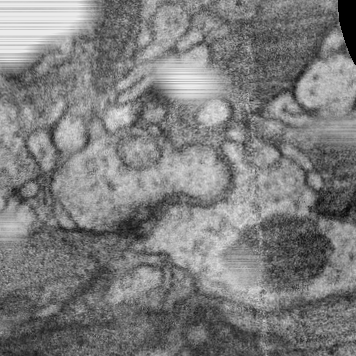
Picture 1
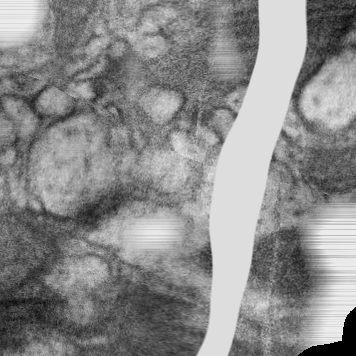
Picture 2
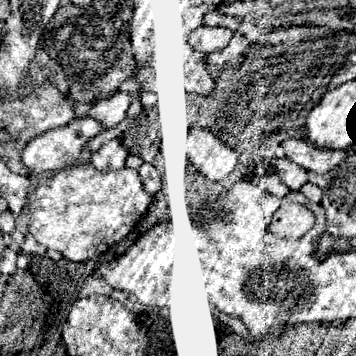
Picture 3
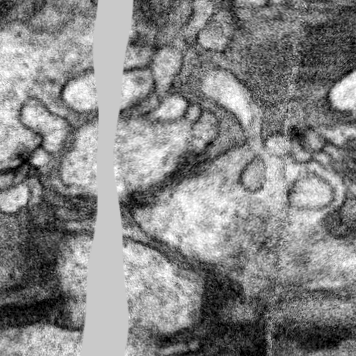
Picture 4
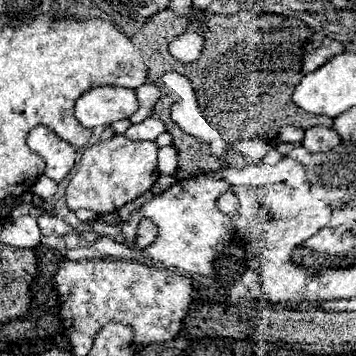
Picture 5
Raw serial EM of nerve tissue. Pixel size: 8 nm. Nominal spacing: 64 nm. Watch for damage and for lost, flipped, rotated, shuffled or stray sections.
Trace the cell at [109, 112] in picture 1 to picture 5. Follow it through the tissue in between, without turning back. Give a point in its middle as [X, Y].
[148, 130]

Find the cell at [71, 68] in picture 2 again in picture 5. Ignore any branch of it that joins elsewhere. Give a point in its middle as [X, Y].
[102, 106]

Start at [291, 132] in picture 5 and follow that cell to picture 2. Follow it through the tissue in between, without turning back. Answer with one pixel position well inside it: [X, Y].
[222, 119]

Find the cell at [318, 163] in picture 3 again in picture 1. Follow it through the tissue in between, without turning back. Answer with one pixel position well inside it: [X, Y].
[285, 110]

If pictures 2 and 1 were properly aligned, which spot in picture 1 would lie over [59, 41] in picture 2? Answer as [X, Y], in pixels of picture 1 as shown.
[99, 56]

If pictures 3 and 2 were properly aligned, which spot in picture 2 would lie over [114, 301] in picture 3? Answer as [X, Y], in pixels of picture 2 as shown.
[92, 256]

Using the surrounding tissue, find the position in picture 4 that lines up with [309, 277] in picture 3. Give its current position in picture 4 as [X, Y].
[327, 249]

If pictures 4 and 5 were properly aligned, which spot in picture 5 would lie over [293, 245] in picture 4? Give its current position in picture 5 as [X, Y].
[273, 271]

